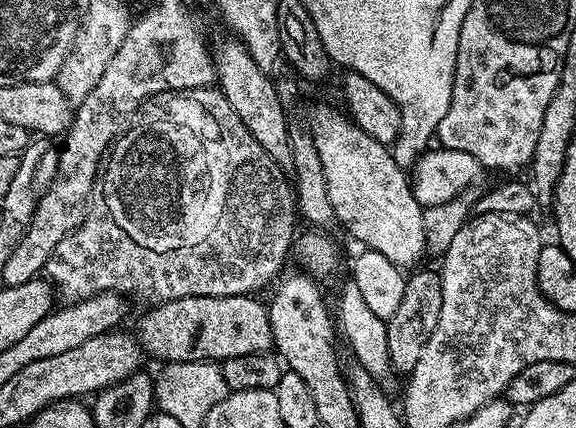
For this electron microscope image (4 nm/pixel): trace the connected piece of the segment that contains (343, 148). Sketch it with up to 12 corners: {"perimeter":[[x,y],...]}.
{"perimeter":[[317,106],[307,122],[337,222],[396,266],[425,212],[390,147]]}

